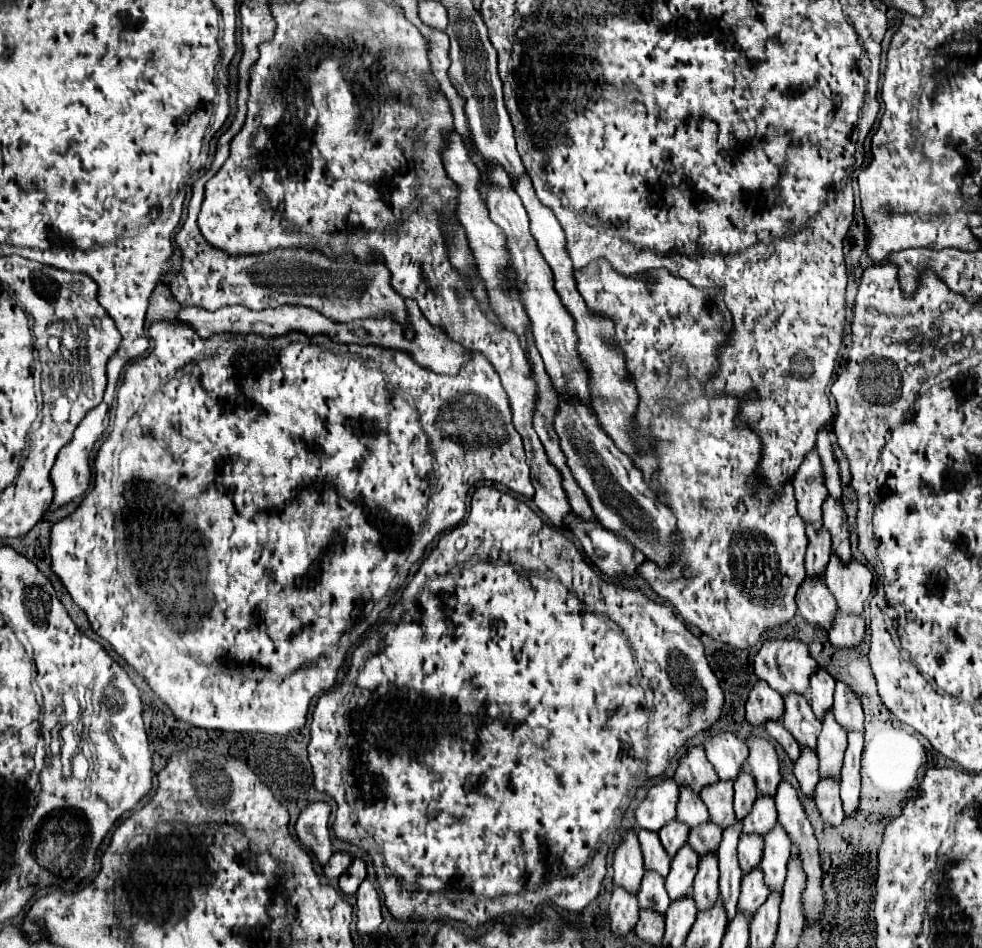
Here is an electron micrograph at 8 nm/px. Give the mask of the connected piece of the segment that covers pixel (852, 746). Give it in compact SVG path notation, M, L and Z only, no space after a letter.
M850 732L848 734L848 748L842 768L842 782L840 782L840 796L842 808L846 818L854 818L860 806L860 754L862 754L864 734Z

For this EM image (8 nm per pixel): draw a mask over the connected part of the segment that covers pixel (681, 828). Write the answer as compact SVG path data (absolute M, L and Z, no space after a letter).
M672 820L670 824L666 824L660 832L658 832L658 836L660 836L660 842L662 842L662 846L664 846L664 850L668 852L668 856L672 858L682 846L686 846L688 844L688 828L686 828L686 824L682 824L682 822L678 822L678 820Z

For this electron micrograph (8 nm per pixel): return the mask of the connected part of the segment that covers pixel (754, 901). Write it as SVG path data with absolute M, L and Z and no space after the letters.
M754 868L750 874L744 874L744 878L742 878L742 892L740 892L740 900L738 900L738 910L746 918L752 918L754 910L766 902L766 896L768 896L768 888L764 884L762 870Z

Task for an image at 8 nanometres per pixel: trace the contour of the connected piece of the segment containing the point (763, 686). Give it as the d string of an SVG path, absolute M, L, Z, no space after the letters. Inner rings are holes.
M758 682L746 702L746 722L750 726L762 726L770 720L782 720L784 700L778 692L774 692L766 682Z

